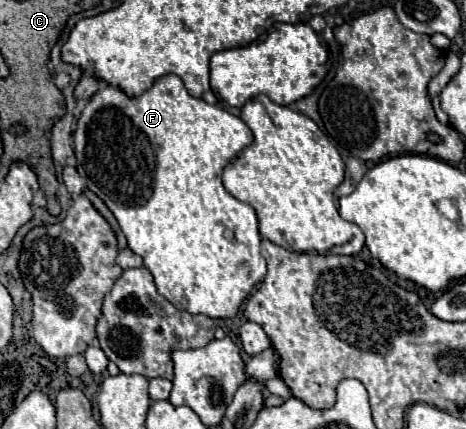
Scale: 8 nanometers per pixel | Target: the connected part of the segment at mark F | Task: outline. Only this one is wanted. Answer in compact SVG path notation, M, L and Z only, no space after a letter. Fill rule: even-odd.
M167 74L161 76L153 82L153 86L139 98L129 98L125 96L119 88L111 88L105 86L101 88L85 106L83 114L77 120L77 128L75 128L75 156L77 156L77 172L79 176L83 176L87 188L91 192L95 192L105 204L107 208L113 212L113 216L117 218L123 234L127 236L129 248L139 254L143 258L143 264L149 268L149 272L155 278L155 286L159 290L161 296L165 296L169 302L173 302L175 306L181 306L181 310L187 310L189 314L205 314L209 318L233 318L239 312L241 302L245 300L245 296L253 290L255 284L261 282L261 278L267 274L267 264L265 258L261 258L261 236L259 236L259 222L257 222L257 214L255 210L245 204L235 200L223 186L221 182L221 172L223 168L245 148L253 142L253 134L249 130L249 126L239 118L229 114L227 110L207 104L201 98L193 98L191 94L185 92L185 86L181 82L179 76L175 74Z

